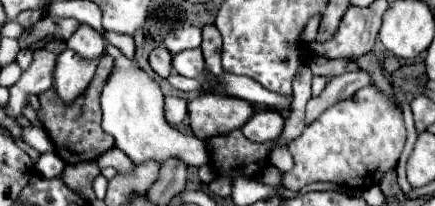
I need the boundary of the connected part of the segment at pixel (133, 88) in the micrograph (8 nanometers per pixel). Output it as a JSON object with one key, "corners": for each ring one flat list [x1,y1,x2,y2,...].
{"corners":[[107,43,105,50,114,58,114,68,110,78,106,80,100,94,102,108,102,130,114,136,116,146,134,162,146,162,154,158,156,162,164,162,166,158,182,158,182,162,200,166,210,160,206,142,196,136,186,136,174,130,164,118,164,96,154,78,150,78,134,60,128,60,118,48]]}

